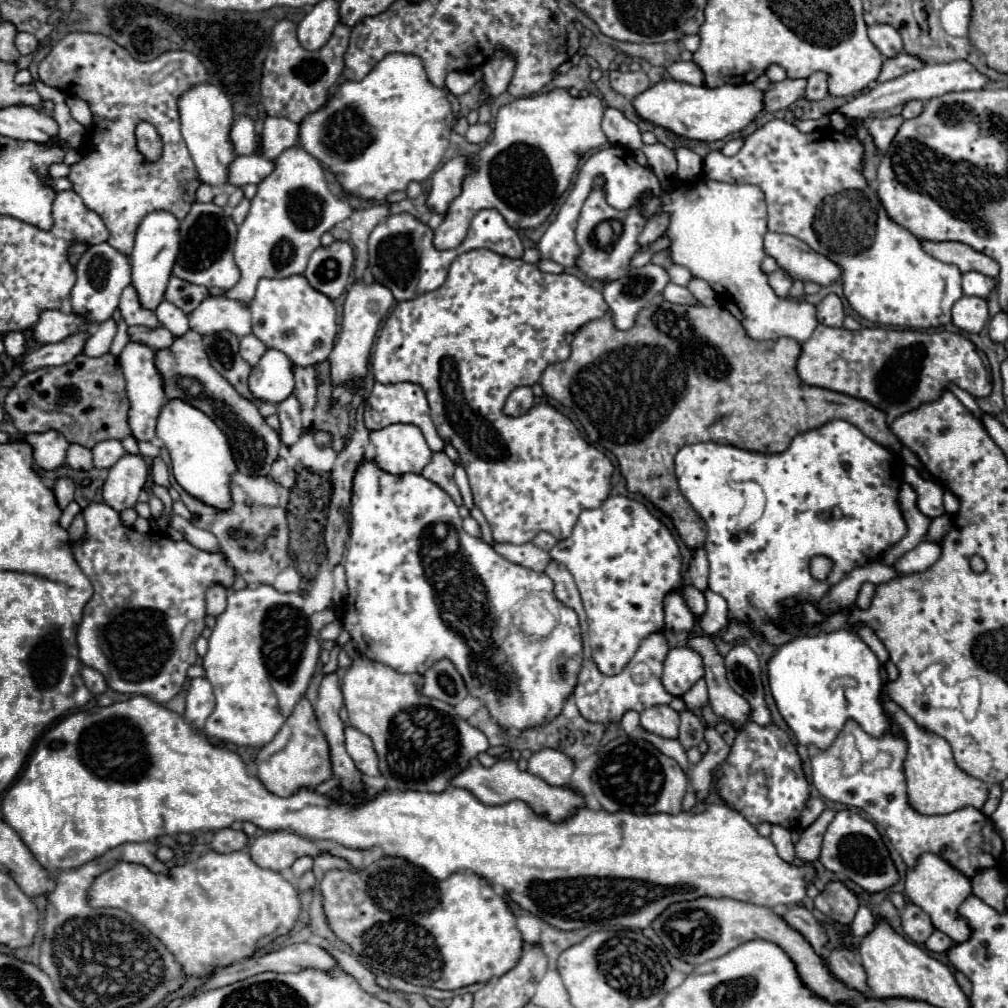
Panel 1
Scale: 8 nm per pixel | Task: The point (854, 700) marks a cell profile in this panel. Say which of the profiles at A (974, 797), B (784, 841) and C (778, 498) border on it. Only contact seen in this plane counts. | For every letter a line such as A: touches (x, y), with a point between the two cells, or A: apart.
A: touches (882, 703)
B: apart
C: touches (787, 641)

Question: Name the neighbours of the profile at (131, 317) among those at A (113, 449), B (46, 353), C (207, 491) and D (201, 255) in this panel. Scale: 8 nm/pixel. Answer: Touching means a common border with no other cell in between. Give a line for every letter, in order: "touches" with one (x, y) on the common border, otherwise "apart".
A: apart
B: apart
C: apart
D: apart

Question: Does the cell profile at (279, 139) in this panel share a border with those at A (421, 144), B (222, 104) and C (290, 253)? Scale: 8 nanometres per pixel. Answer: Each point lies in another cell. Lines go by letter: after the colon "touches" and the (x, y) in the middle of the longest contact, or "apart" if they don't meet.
A: touches (297, 134)
B: apart
C: touches (283, 150)

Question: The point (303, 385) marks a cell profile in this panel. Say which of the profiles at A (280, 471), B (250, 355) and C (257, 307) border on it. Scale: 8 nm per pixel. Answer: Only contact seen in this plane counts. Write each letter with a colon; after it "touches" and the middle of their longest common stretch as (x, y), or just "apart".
A: apart
B: apart
C: touches (303, 365)

